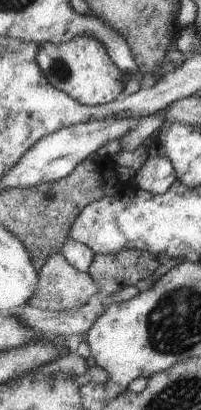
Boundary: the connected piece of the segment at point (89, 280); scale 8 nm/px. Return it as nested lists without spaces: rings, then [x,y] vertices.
[[[62,253],[52,255],[48,262],[39,269],[40,283],[37,286],[36,294],[29,303],[42,310],[53,310],[56,312],[66,312],[85,305],[98,296],[99,286],[89,272],[80,272]]]

